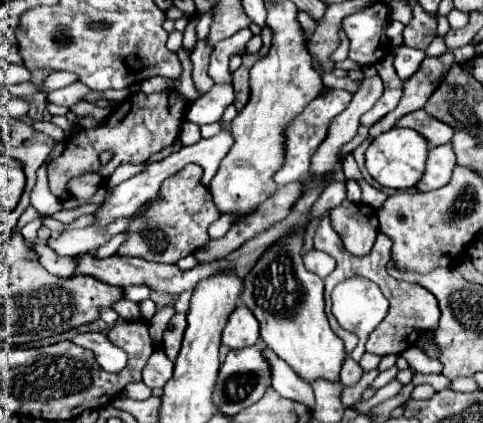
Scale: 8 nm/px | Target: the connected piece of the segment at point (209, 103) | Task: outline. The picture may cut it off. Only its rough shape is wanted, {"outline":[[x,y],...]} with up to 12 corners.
{"outline":[[230,82],[214,88],[188,108],[196,124],[218,122],[224,108],[234,102]]}

